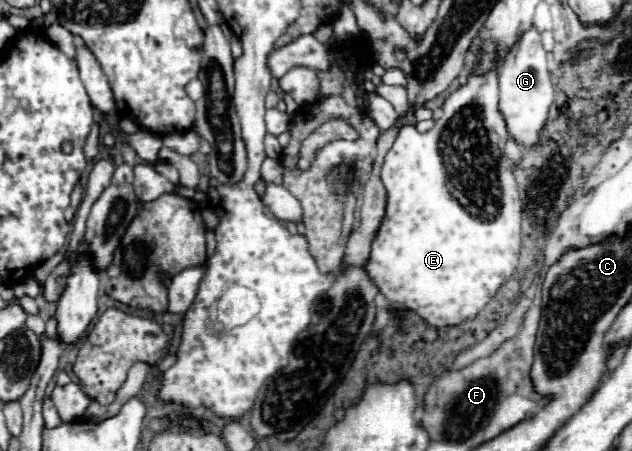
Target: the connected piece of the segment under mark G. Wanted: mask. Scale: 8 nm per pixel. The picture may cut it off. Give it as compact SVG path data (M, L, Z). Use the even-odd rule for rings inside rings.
M536 29L526 31L520 41L512 47L506 55L504 67L498 71L498 85L500 85L500 103L498 111L506 121L508 135L524 145L534 147L540 143L540 131L548 121L550 105L554 103L554 85L550 81L550 73L546 67L546 51L540 43L540 33Z

